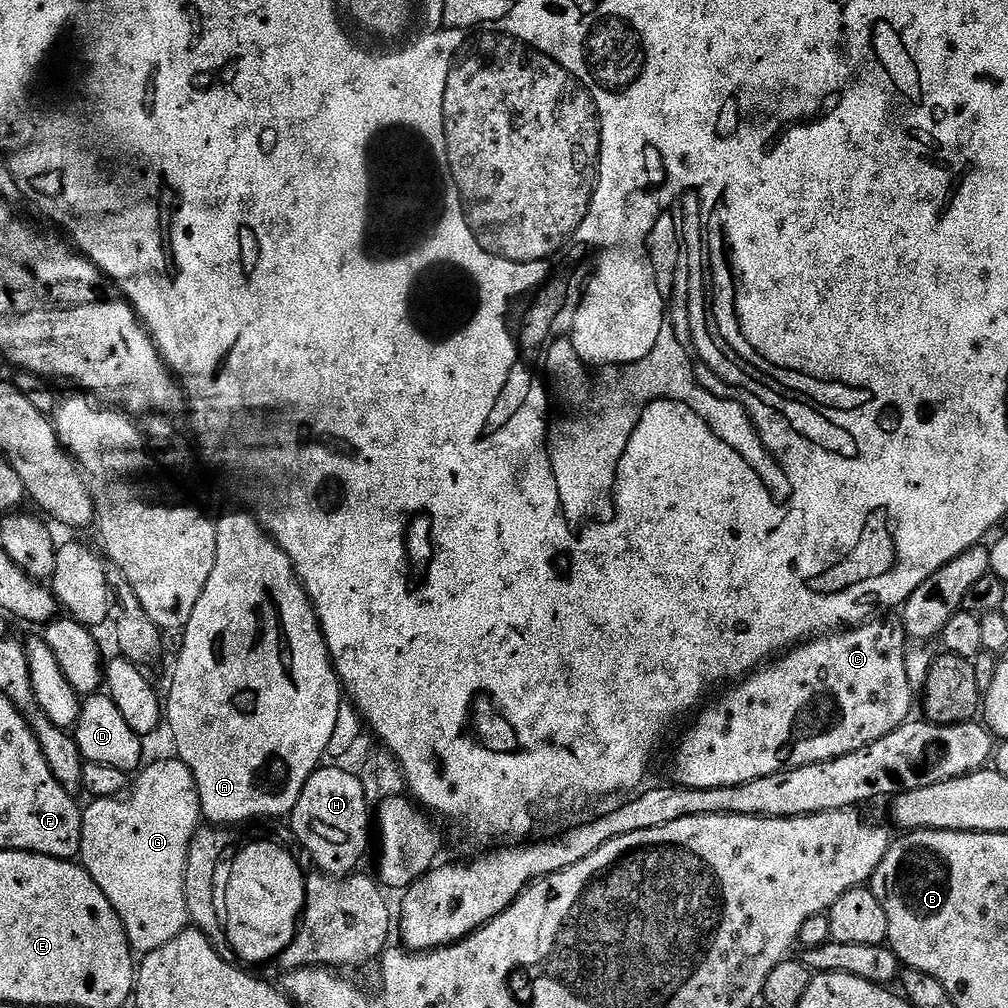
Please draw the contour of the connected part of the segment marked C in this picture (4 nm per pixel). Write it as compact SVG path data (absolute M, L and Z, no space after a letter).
M873 618L867 624L797 644L771 666L761 666L743 682L729 687L717 704L699 713L696 725L685 734L676 752L675 783L686 788L738 786L754 778L854 754L854 750L878 742L900 727L913 715L914 691L906 678L904 657L906 633L899 619L884 619L888 618Z

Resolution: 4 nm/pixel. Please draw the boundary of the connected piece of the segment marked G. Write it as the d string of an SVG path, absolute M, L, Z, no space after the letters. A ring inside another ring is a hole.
M178 758L171 759L160 760L157 764L152 765L149 763L135 777L130 791L123 798L93 799L91 801L93 804L89 808L85 807L82 812L82 838L80 839L79 863L88 871L90 878L94 878L94 882L98 882L98 890L102 890L102 894L106 894L110 906L114 906L114 910L124 927L124 932L128 935L128 945L132 947L133 953L136 954L147 954L158 950L162 946L166 946L166 942L178 938L178 934L182 934L190 924L188 895L186 894L186 886L184 885L184 875L188 869L188 851L192 849L192 839L194 839L202 824L200 795L198 794L198 786L194 782L194 774L190 770L190 766L186 766Z

